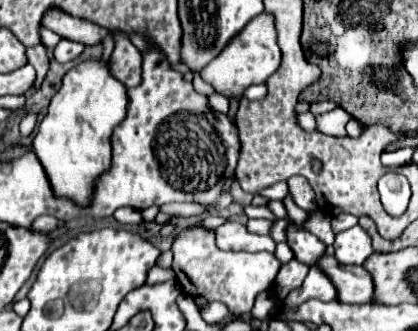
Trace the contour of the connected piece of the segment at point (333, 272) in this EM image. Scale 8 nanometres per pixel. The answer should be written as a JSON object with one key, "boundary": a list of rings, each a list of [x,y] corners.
{"boundary":[[[326,254],[324,258],[320,258],[320,268],[336,284],[340,302],[346,304],[374,302],[374,282],[364,266],[346,266]]]}

